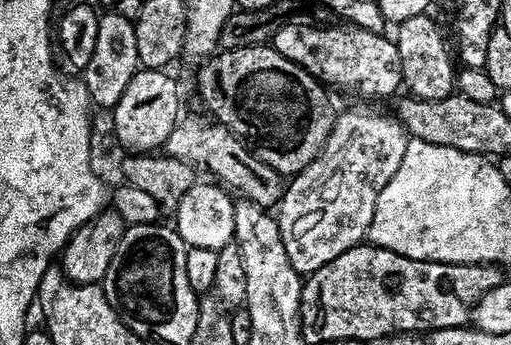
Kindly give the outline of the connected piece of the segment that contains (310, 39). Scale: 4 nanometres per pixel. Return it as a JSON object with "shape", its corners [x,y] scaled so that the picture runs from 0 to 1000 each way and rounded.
{"shape":[[[562,58],[552,67],[548,93],[540,93],[532,130],[540,151],[548,151],[548,162],[571,174],[640,252],[679,249],[681,258],[703,261],[724,284],[755,284],[771,270],[777,275],[781,270],[777,261],[783,261],[787,249],[787,200],[777,119],[763,113],[761,122],[753,96],[732,99],[724,87],[708,87],[691,70],[661,72],[669,75],[605,75],[599,64]]]}

